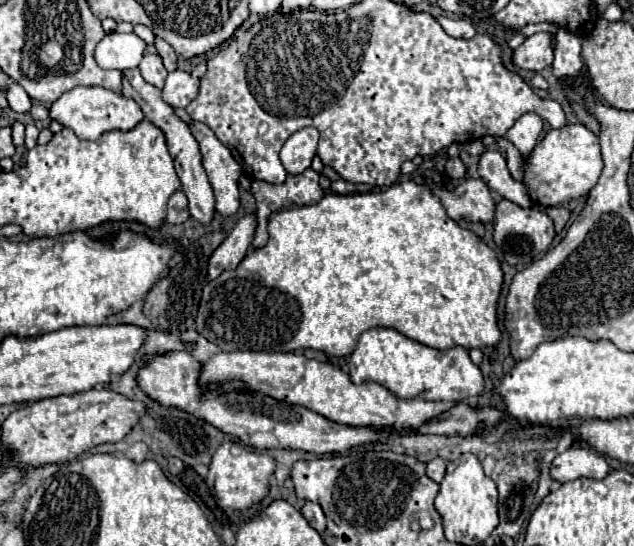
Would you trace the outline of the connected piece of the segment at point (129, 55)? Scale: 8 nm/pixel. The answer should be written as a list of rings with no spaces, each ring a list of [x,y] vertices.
[[[132,32],[132,34],[106,34],[100,44],[94,48],[94,60],[100,68],[136,68],[142,60],[146,44]]]

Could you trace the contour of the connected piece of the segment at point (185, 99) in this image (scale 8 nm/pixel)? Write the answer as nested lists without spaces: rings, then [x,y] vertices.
[[[174,70],[166,78],[162,98],[172,108],[186,108],[198,96],[198,80],[184,70]]]

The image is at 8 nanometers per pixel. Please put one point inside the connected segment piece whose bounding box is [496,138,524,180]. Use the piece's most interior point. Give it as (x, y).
(513, 157)

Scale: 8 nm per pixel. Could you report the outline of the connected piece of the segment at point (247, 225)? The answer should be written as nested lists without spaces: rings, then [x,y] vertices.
[[[248,214],[238,220],[234,230],[226,236],[226,240],[212,252],[208,260],[208,280],[216,278],[224,270],[234,270],[246,252],[252,246],[254,238],[254,228],[256,228],[256,216]]]

